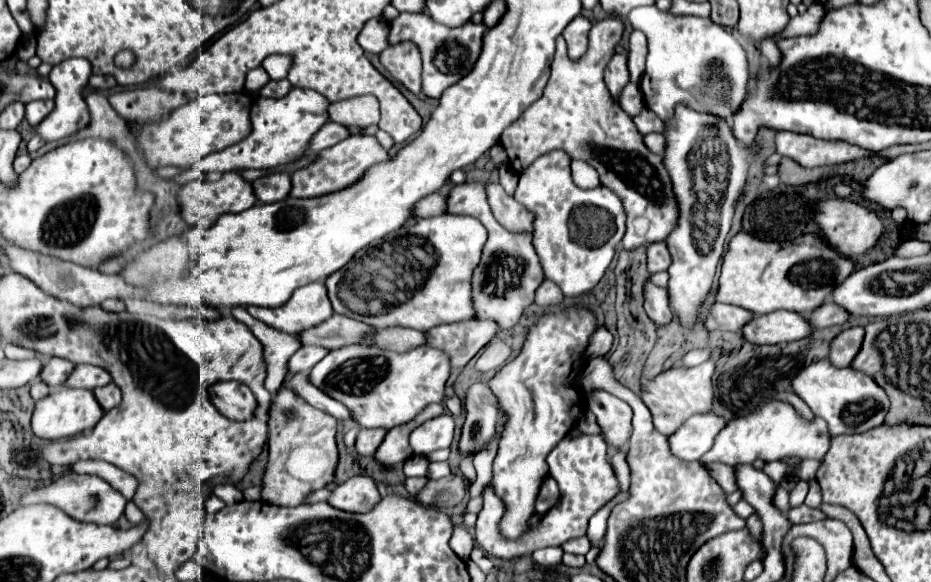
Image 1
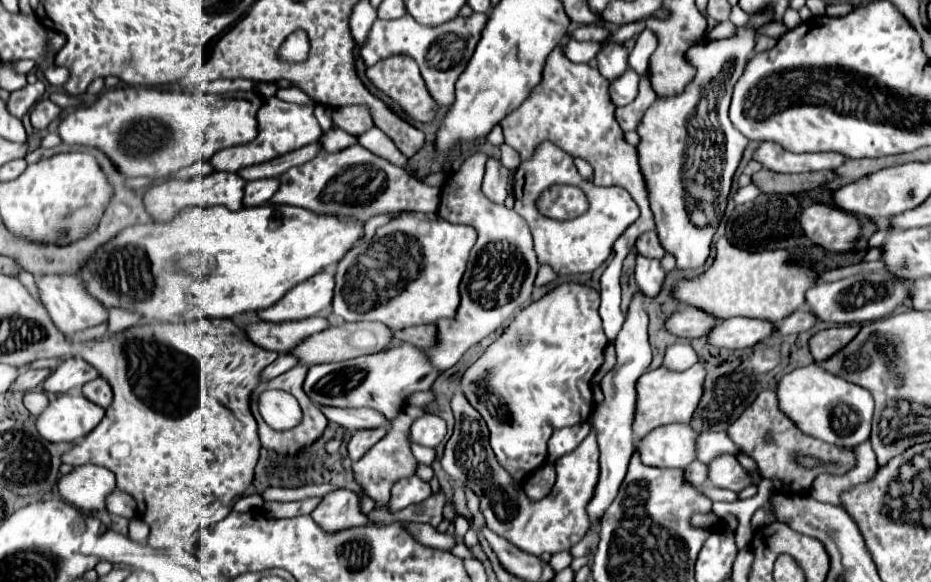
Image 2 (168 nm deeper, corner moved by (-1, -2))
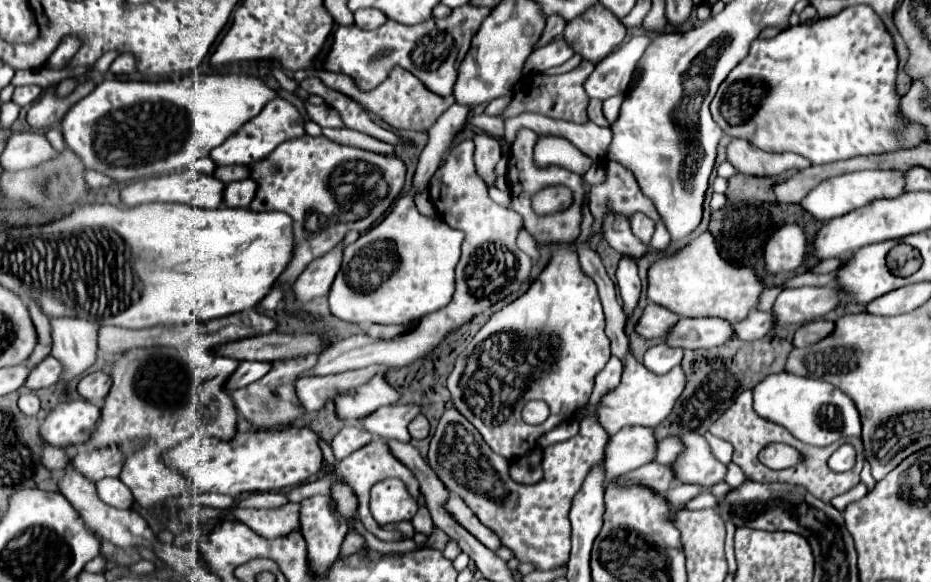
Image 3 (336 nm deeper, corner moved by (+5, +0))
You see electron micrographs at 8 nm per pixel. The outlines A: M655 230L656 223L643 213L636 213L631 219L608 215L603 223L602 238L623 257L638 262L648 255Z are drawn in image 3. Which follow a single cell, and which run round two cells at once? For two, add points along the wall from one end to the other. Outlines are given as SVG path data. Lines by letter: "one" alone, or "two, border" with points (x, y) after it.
A: two, border (630, 219), (629, 227), (632, 233), (648, 246)

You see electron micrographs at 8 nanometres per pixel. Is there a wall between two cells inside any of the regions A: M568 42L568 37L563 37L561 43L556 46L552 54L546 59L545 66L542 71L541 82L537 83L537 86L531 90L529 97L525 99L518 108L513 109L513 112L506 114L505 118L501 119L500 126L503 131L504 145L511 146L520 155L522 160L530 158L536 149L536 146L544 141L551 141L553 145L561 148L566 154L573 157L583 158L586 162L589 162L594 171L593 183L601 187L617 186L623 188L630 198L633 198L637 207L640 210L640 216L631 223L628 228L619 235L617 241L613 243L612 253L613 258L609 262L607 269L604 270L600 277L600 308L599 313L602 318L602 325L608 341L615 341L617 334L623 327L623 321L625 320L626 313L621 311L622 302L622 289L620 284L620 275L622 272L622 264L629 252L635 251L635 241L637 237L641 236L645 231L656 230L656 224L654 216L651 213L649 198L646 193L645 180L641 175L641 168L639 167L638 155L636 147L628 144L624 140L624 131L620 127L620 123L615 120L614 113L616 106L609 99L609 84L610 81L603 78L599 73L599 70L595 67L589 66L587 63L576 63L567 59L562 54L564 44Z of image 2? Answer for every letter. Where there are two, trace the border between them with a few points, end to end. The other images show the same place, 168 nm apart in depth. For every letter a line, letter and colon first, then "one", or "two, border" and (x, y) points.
A: one

